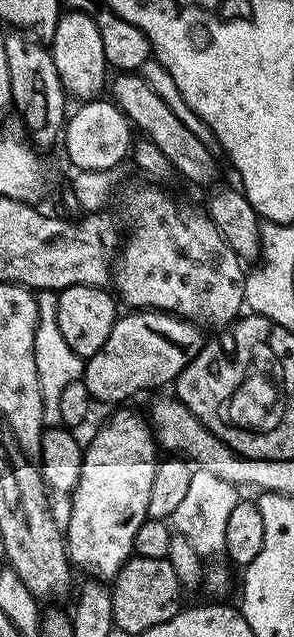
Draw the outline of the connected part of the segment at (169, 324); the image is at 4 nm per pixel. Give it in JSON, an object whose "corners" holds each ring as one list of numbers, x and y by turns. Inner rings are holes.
{"corners":[[136,309,127,313,131,314,116,317,109,340,97,348,93,357,86,359,81,381,96,403,123,402,142,390,170,387,204,346,204,331,185,318,163,314,160,310]]}

